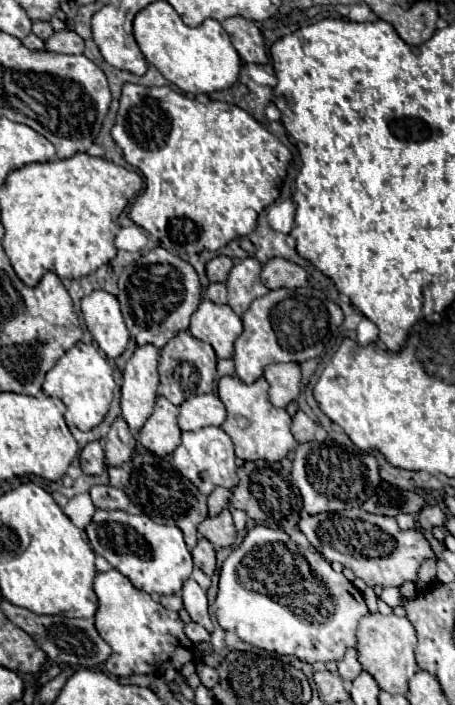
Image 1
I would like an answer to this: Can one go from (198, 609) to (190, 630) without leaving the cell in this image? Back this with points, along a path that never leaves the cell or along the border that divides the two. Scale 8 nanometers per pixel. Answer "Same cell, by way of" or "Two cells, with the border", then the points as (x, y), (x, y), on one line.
Two cells, with the border (191, 621), (196, 622), (196, 624), (199, 624), (200, 626), (203, 626), (209, 633), (211, 633)

